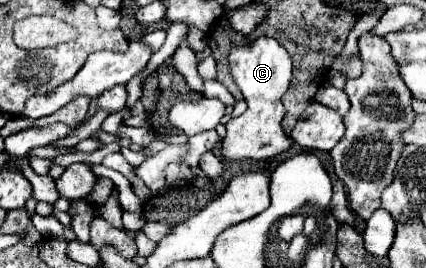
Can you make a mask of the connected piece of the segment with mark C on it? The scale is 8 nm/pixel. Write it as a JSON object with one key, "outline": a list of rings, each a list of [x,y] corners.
{"outline":[[[259,35],[255,41],[247,43],[247,45],[237,45],[237,47],[231,49],[229,67],[231,67],[231,77],[235,81],[235,85],[241,89],[241,93],[243,93],[249,107],[243,115],[233,117],[227,123],[227,135],[223,139],[221,155],[227,157],[227,159],[233,159],[233,161],[239,161],[239,159],[257,159],[257,161],[261,161],[261,159],[277,157],[279,153],[287,151],[291,147],[293,139],[287,137],[283,133],[283,127],[281,127],[281,121],[285,115],[282,96],[287,92],[289,81],[291,81],[291,57],[285,51],[285,47],[281,43],[277,43],[275,39],[267,37],[267,35]]]}

